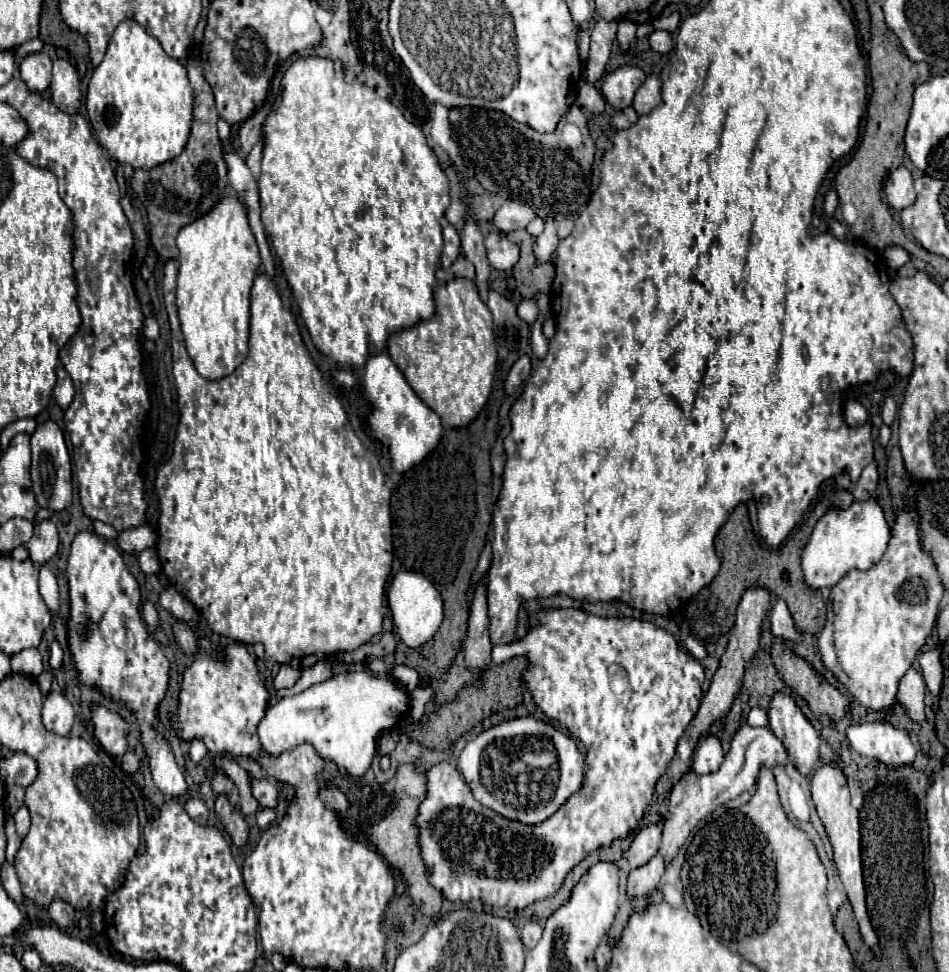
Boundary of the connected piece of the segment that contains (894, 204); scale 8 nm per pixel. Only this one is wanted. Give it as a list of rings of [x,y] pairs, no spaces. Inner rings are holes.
[[[905,166],[895,168],[885,180],[885,200],[891,208],[903,210],[915,202],[913,176]]]

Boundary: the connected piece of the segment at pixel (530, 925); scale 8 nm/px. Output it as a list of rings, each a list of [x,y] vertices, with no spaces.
[[[527,920],[525,922],[525,926],[521,928],[521,940],[523,940],[525,950],[531,950],[531,948],[537,946],[537,942],[541,938],[541,932],[543,932],[543,928],[537,920]]]

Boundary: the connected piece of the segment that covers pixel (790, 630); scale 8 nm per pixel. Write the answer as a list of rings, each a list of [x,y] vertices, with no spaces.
[[[781,598],[773,600],[773,608],[769,612],[769,622],[767,624],[771,626],[771,632],[779,638],[793,640],[793,642],[799,642],[803,638],[803,634],[793,624],[793,616],[791,616],[785,600],[781,600]]]

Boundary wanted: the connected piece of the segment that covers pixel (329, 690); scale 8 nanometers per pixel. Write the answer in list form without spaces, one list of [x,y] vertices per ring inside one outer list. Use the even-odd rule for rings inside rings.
[[[363,668],[339,672],[321,684],[313,684],[301,694],[295,694],[291,698],[281,698],[279,702],[271,704],[257,726],[259,746],[267,756],[279,756],[299,744],[311,744],[323,760],[331,760],[339,770],[347,772],[349,776],[355,776],[355,778],[365,776],[375,756],[377,732],[393,728],[393,722],[399,720],[403,714],[407,714],[407,708],[409,708],[407,692],[401,690],[391,680],[371,676]]]

